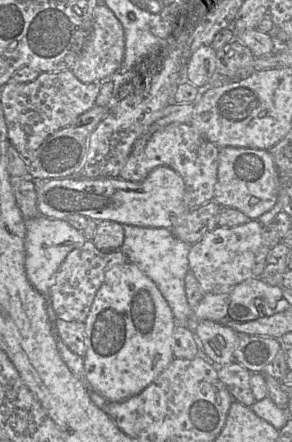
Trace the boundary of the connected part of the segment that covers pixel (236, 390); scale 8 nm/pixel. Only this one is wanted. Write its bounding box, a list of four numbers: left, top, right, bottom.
[218,361,255,407]

